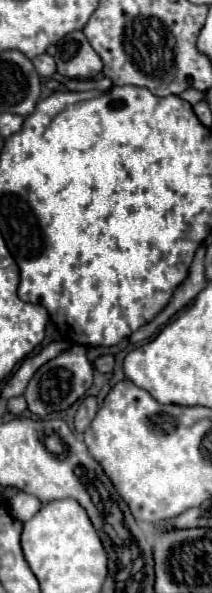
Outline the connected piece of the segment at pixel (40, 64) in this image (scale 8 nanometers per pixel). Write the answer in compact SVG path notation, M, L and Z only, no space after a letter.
M41 54L41 56L35 56L33 58L33 64L35 64L35 70L45 76L45 78L51 78L55 74L55 60L53 56L49 54Z

